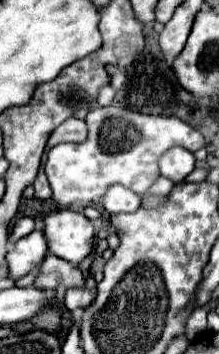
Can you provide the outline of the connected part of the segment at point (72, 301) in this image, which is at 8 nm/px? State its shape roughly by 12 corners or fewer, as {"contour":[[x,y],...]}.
{"contour":[[87,285],[67,289],[69,311],[93,301]]}

